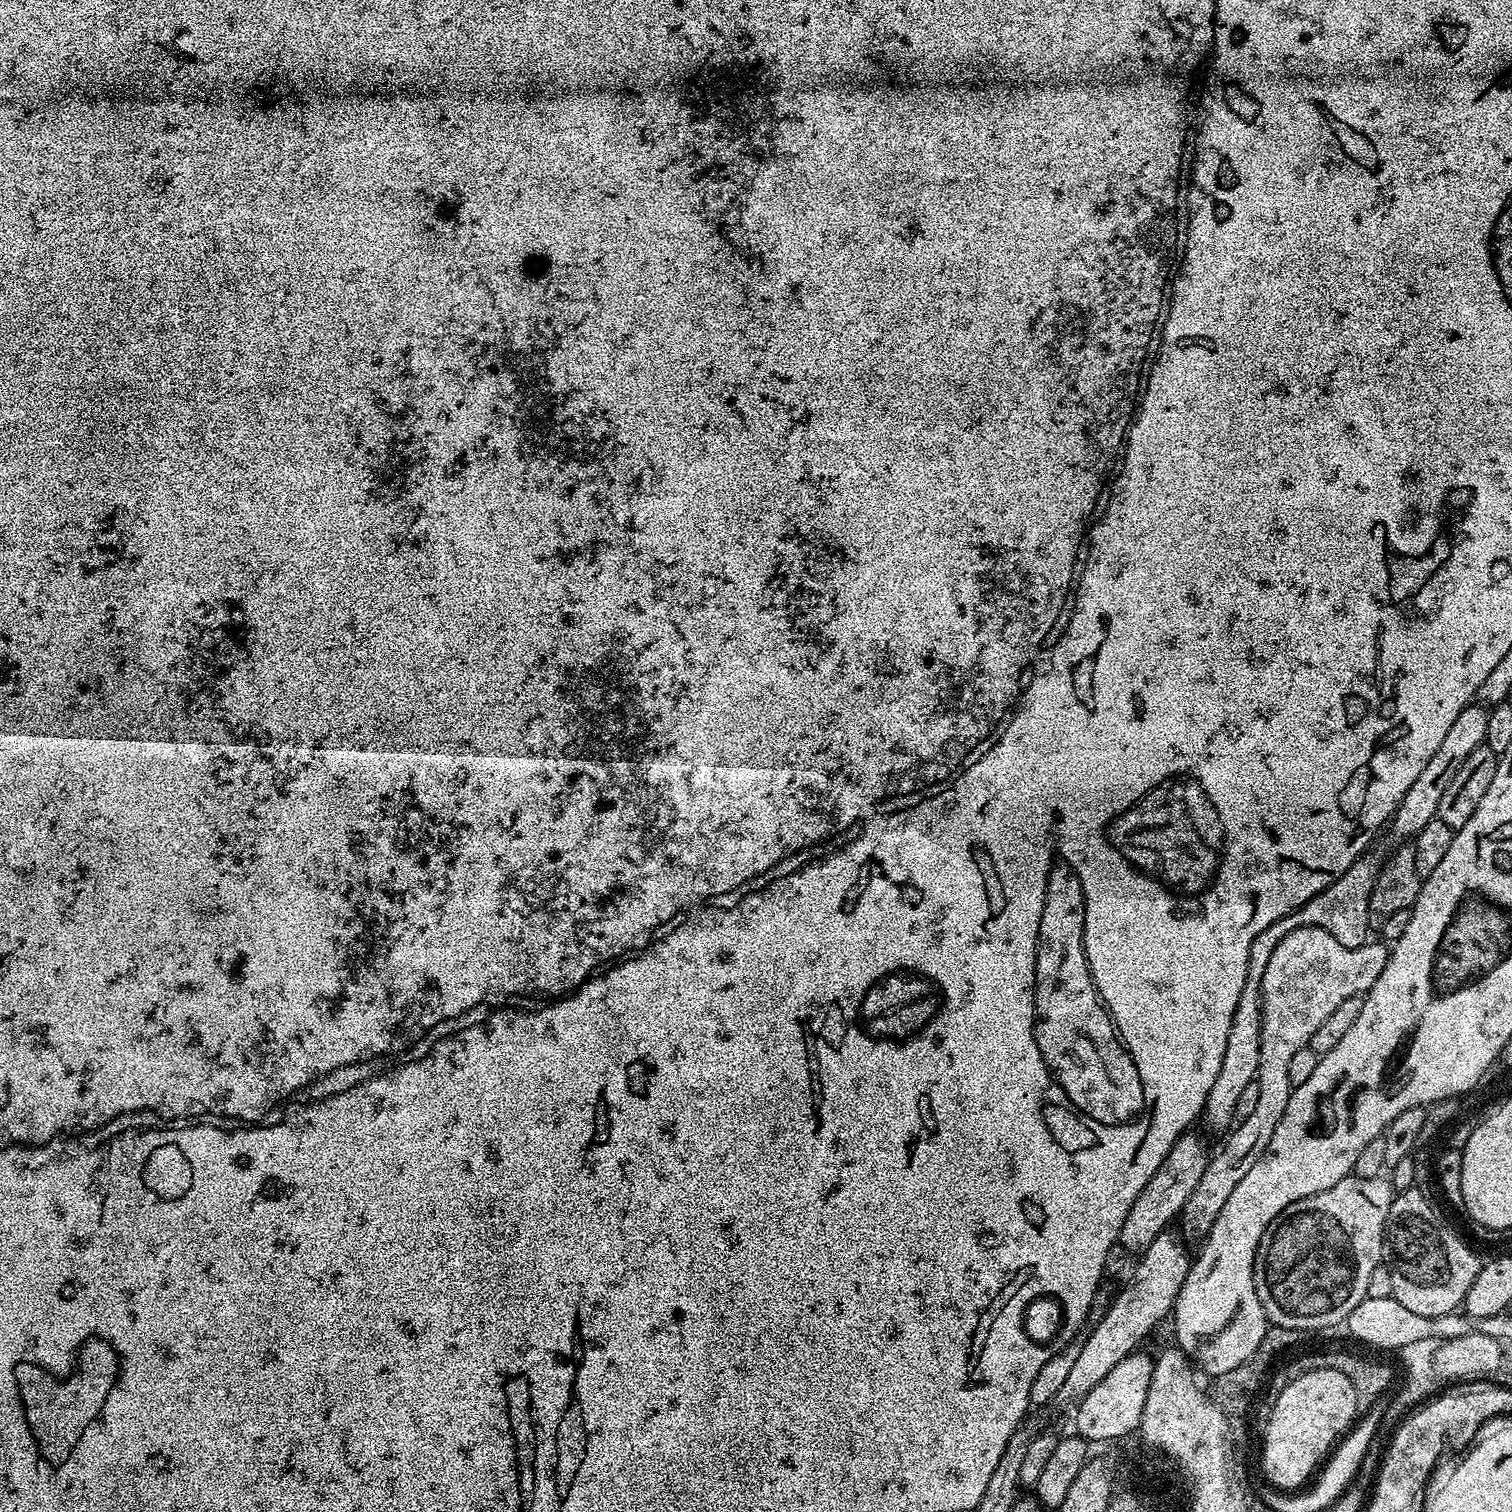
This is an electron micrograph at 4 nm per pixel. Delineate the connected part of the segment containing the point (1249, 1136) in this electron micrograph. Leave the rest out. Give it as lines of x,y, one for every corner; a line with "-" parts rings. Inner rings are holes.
1302,926
1290,930
1286,938
1274,946
1274,954
1270,954
1260,987
1262,1046
1256,1071
1256,1081
1260,1087
1258,1103
1250,1118
1239,1121
1227,1133
1229,1136
1224,1149
1209,1159
1209,1173
1213,1177
1220,1176
1220,1180
1206,1178
1200,1184
1200,1191
1190,1194
1190,1202
1186,1202
1182,1213
1184,1222
1211,1226
1218,1218
1226,1198
1234,1194
1234,1186
1246,1178
1247,1172
1252,1169
1254,1162
1258,1162
1266,1146
1270,1146
1270,1138
1274,1138
1274,1130
1278,1122
1282,1122
1282,1114
1286,1114
1286,1106
1292,1097
1290,1061
1294,1059
1294,1054
1298,1054
1298,1050
1308,1047
1310,1038
1314,1038
1314,1030
1318,1030
1318,1026
1322,1026
1322,1022
1326,1022
1326,1018
1330,1018
1330,1014
1334,1014
1334,1010
1338,1010
1346,998
1364,996
1374,982
1378,982
1378,974
1386,970
1390,951
1387,943
1379,943
1369,942
1347,948
1318,926

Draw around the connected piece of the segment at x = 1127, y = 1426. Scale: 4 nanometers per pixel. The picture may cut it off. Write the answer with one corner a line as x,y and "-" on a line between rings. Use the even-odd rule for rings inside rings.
1144,1350
1131,1352
1090,1394
1079,1401
1076,1412
1075,1431
1086,1441
1095,1440
1120,1440
1137,1431
1142,1418
1142,1406
1146,1406
1146,1390
1150,1390
1150,1374
1152,1373
1151,1355
1147,1356

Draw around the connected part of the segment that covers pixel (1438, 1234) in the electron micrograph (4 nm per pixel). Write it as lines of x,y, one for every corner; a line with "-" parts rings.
1413,1186
1406,1189
1405,1192
1396,1192
1393,1195
1390,1214
1384,1227
1386,1256
1392,1269
1390,1274
1391,1297
1402,1302
1402,1306
1406,1306
1406,1310
1411,1310
1413,1314
1433,1318
1448,1316
1463,1305
1470,1286
1474,1286
1474,1282
1478,1278
1482,1260
1481,1257
1478,1258
1472,1253
1471,1246
1440,1217
1439,1210
1428,1201
1427,1194
1419,1192
1418,1189
1419,1187

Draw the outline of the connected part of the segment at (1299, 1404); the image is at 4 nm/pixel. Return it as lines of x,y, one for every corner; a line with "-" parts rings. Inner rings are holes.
1320,1369
1298,1378
1288,1392
1281,1394
1280,1405
1266,1417
1264,1472
1268,1475
1265,1476
1267,1483
1279,1490
1296,1490
1307,1485
1325,1463
1326,1454
1331,1453
1337,1441
1352,1428
1357,1416
1355,1387
1345,1374

